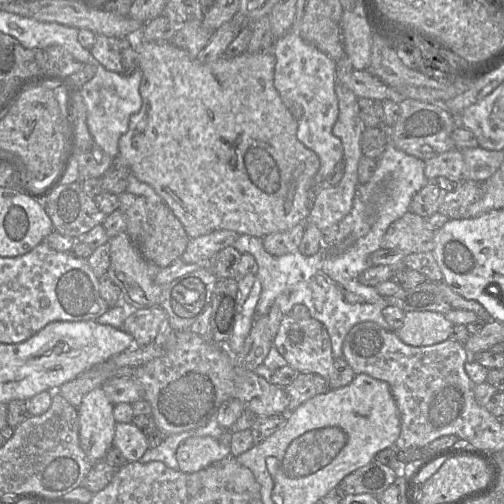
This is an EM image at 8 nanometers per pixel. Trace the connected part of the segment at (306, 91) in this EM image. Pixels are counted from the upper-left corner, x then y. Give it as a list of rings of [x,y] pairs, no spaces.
[[[294,31],[277,39],[273,54],[276,57],[274,86],[283,103],[298,123],[297,138],[319,158],[320,168],[314,177],[314,192],[325,185],[326,179],[343,160],[341,140],[333,134],[339,107],[336,88],[336,62],[316,47],[305,42]]]

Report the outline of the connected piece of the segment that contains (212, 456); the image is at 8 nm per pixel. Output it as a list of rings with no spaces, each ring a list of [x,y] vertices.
[[[211,436],[190,437],[176,451],[179,470],[191,474],[231,455],[229,446]]]

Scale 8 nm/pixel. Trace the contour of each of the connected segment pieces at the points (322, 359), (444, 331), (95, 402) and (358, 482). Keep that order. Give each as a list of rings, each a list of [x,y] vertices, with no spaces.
[[[289,314],[285,315],[273,339],[273,346],[298,373],[315,373],[325,380],[331,374],[334,364],[331,339],[325,326],[313,318],[296,320]]]
[[[433,311],[407,312],[396,334],[407,345],[431,346],[450,338],[454,325],[445,315]]]
[[[100,386],[88,392],[78,407],[80,445],[93,463],[105,459],[107,451],[113,446],[117,423],[113,416],[114,406]]]
[[[372,461],[345,476],[339,486],[346,495],[371,494],[380,496],[397,478],[388,465]]]

